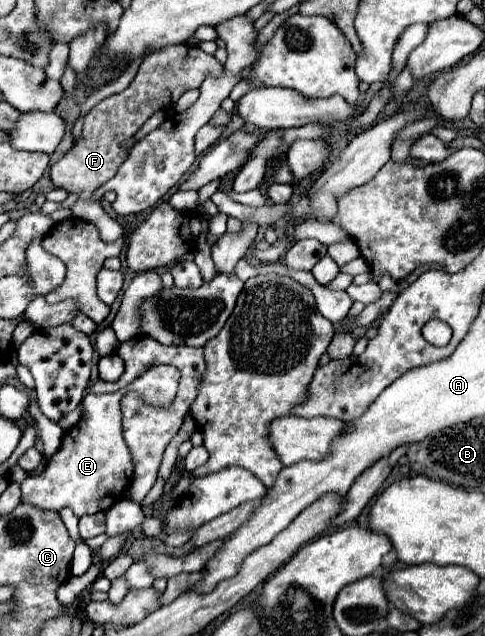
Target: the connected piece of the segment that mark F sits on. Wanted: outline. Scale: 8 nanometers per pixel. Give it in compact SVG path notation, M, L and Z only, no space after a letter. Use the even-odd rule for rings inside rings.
M186 44L168 46L158 53L148 55L142 61L138 75L134 77L128 89L100 101L84 117L82 139L50 171L56 187L62 187L70 193L78 193L78 201L74 203L74 215L90 223L96 223L104 239L120 237L122 227L118 229L116 221L114 221L114 229L110 229L110 223L106 227L100 227L100 203L90 201L94 191L100 185L104 185L108 179L112 179L118 167L128 157L128 153L120 149L120 143L124 139L130 139L156 111L174 105L184 91L198 89L204 77L220 77L220 73L224 73L224 67L212 55L204 53L197 46Z

